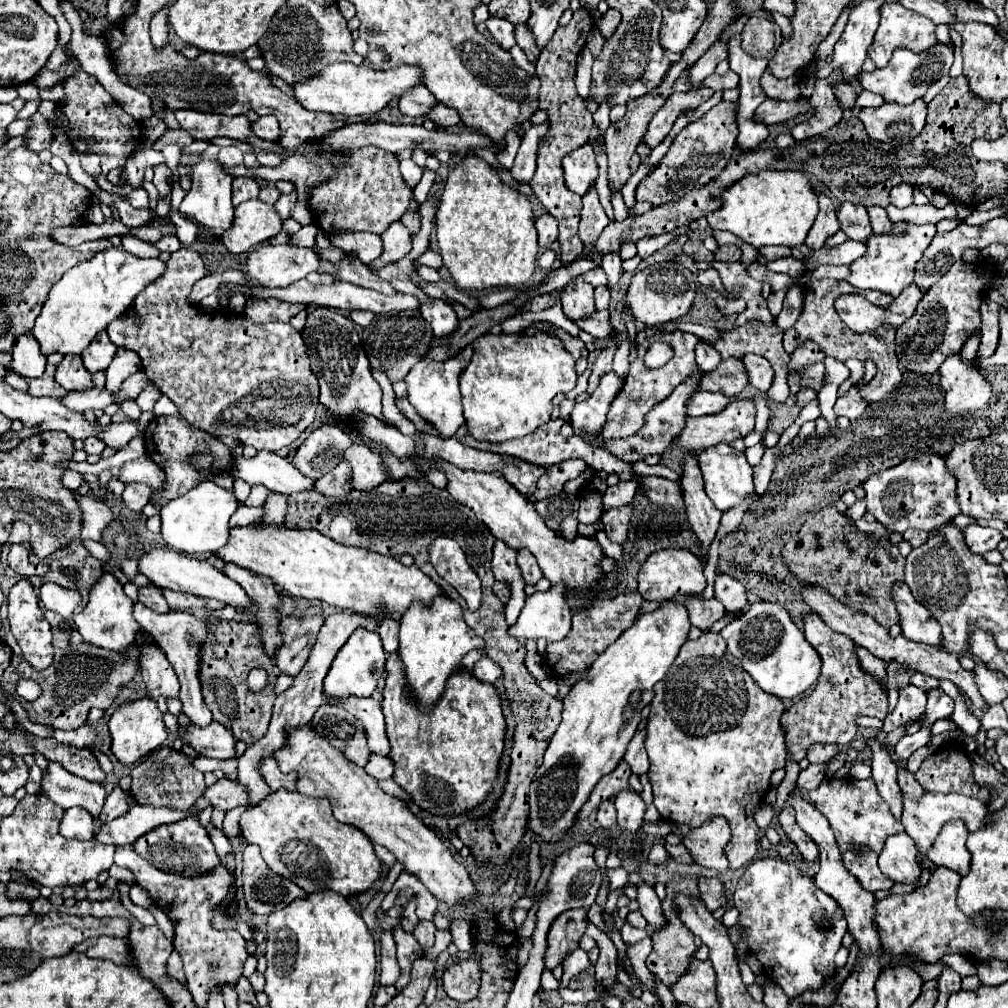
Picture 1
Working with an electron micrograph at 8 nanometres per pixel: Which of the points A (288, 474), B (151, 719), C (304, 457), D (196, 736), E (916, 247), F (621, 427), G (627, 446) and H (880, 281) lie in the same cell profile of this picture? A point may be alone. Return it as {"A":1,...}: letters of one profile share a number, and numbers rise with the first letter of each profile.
{"A":1,"B":2,"C":3,"D":4,"E":5,"F":6,"G":7,"H":5}

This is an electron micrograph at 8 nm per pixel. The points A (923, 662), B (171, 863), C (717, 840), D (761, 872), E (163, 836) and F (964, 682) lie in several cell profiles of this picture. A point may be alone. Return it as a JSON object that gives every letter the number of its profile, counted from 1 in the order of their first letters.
{"A":1,"B":2,"C":3,"D":4,"E":2,"F":1}

